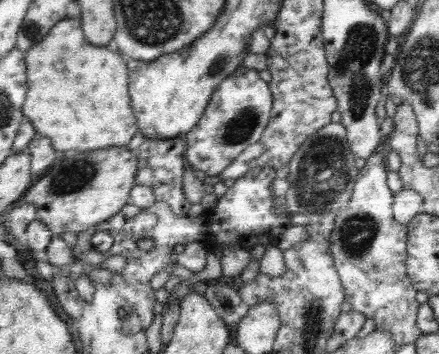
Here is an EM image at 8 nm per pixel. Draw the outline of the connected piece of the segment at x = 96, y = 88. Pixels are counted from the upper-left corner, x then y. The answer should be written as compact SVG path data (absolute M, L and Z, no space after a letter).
M82 19L62 20L37 48L29 50L31 92L25 114L63 153L128 147L141 131L131 98L131 78L132 71L118 49L113 52L91 44L85 36Z

